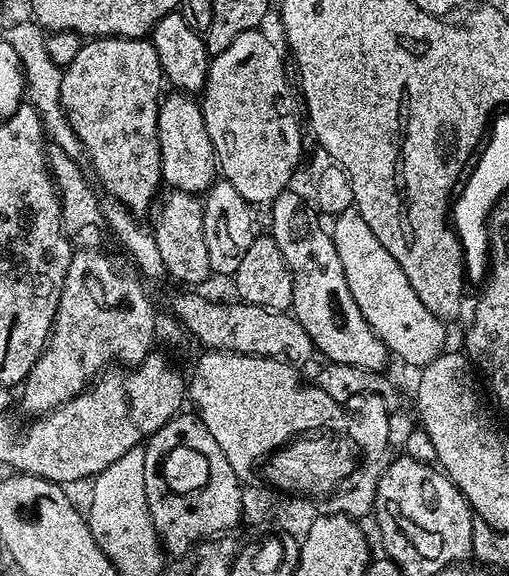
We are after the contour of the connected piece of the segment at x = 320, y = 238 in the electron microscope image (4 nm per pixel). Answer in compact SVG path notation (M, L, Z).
M290 188L283 191L268 207L269 226L273 229L270 230L271 237L275 244L279 244L279 252L291 272L293 281L291 313L299 320L299 324L303 324L307 336L311 336L314 351L318 355L322 354L325 360L351 364L364 370L384 371L385 361L390 361L391 358L390 352L383 340L379 340L377 333L367 324L367 320L363 320L363 312L359 312L359 304L355 304L355 296L351 296L351 288L347 288L347 276L343 276L343 264L339 260L339 252L335 252L333 235L326 227L325 230L321 227L322 219L318 211L308 201L305 203L295 190Z

